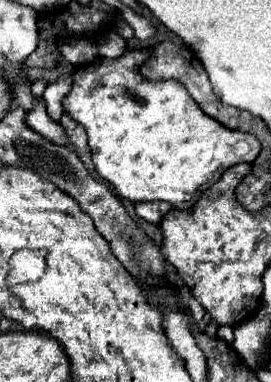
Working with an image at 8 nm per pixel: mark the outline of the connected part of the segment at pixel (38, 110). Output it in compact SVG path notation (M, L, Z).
M34 97L34 105L26 113L24 121L34 133L38 133L40 137L48 139L50 143L56 143L56 145L62 145L62 147L70 147L70 141L68 141L68 135L66 135L64 127L58 121L48 117L46 105L44 105L44 101L40 97Z

